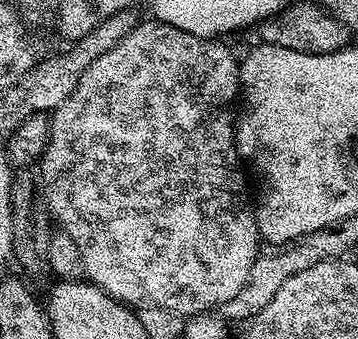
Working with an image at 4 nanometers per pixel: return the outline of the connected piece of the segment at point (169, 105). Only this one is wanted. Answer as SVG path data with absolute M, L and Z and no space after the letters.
M139 21L135 27L128 33L128 37L124 37L120 41L120 45L116 45L116 49L108 49L108 53L104 53L100 57L96 57L96 61L92 61L92 65L88 65L88 69L84 69L84 73L80 77L80 81L76 85L76 89L72 89L72 97L68 97L68 101L64 101L64 105L60 105L50 115L50 136L48 137L48 145L46 152L43 153L40 160L40 170L42 172L42 186L46 196L46 205L50 209L53 222L57 224L61 230L68 233L68 237L72 237L72 241L76 241L77 247L80 248L80 257L84 257L84 269L86 270L85 278L91 283L95 283L100 290L108 293L113 299L118 299L121 303L127 305L160 305L164 309L172 309L177 315L189 317L191 315L200 315L209 312L211 309L221 308L223 303L227 303L232 297L236 297L236 293L240 293L240 289L244 289L244 285L248 281L248 273L252 273L252 265L254 260L260 254L260 236L258 233L258 217L256 214L255 204L252 202L252 191L246 188L246 179L242 176L244 171L243 164L240 162L240 156L236 145L234 144L234 125L236 122L236 100L240 95L240 84L238 82L239 60L234 59L234 55L225 47L225 42L218 39L201 39L192 33L188 33L184 29L176 29L167 23L159 23L157 21Z

